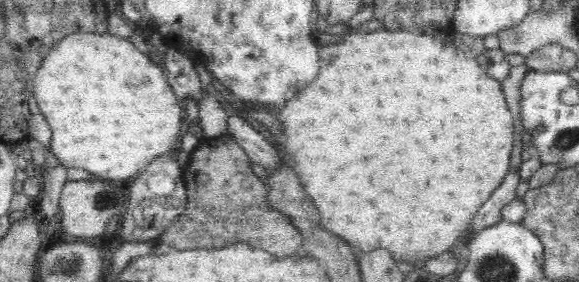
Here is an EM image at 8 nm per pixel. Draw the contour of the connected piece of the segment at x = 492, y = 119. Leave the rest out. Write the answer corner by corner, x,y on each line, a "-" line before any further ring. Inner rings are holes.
453,26
436,35
417,34
408,30
386,31
386,28
371,33
350,31
346,39
320,46
320,73
310,82
308,89
298,93
276,111
282,120
282,147
288,160
294,165
304,191
322,213
321,225
338,233
355,251
369,252
378,247
388,249
397,263
410,266
420,260
428,260
448,251
458,237
470,227
472,217
492,191
504,181
511,167
510,153
514,145
514,118
506,104
501,81
489,77
478,64
477,58
468,58
451,42

